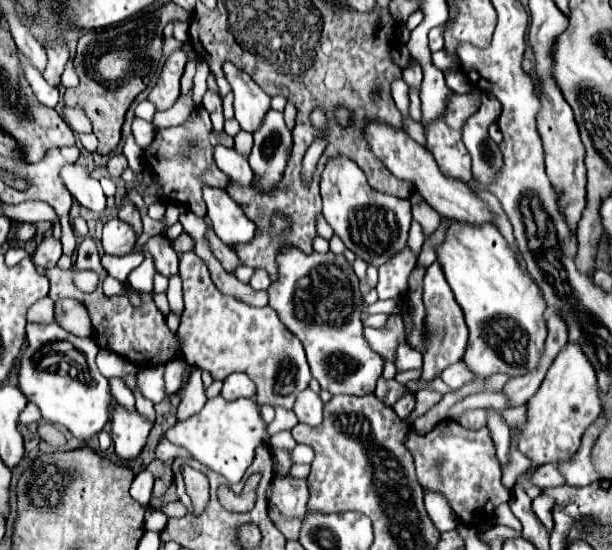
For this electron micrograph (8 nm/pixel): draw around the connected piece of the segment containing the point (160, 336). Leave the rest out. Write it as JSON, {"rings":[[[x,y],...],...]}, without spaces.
{"rings":[[[86,237],[78,245],[78,249],[76,249],[76,263],[72,265],[70,271],[64,271],[64,269],[58,269],[58,267],[52,267],[52,269],[46,271],[46,277],[50,281],[50,299],[58,301],[58,299],[70,297],[70,299],[76,299],[82,305],[86,305],[88,313],[92,317],[92,327],[94,327],[92,339],[96,341],[96,345],[100,349],[108,349],[108,351],[124,357],[126,361],[130,361],[134,365],[144,365],[144,369],[152,367],[152,365],[160,365],[160,363],[166,365],[168,361],[172,361],[172,359],[182,355],[180,353],[180,339],[176,337],[176,333],[172,333],[166,327],[166,317],[154,305],[150,293],[140,293],[140,305],[138,307],[134,307],[126,295],[106,297],[102,293],[102,287],[98,287],[94,293],[82,293],[82,291],[78,291],[74,287],[72,273],[74,271],[84,271],[84,269],[96,271],[100,275],[100,281],[106,279],[106,275],[108,275],[106,269],[102,267],[102,263],[100,263],[98,247],[96,247],[96,243],[90,237]]]}

